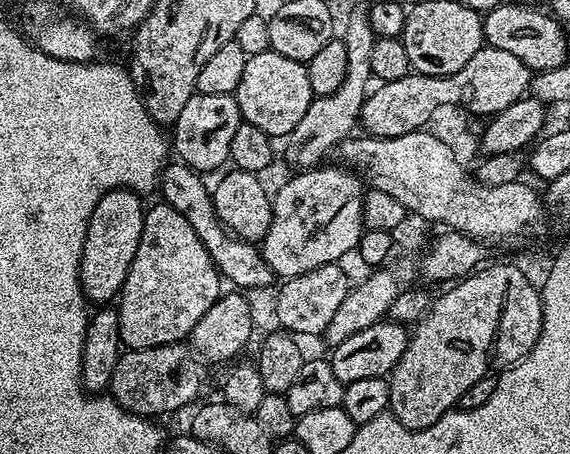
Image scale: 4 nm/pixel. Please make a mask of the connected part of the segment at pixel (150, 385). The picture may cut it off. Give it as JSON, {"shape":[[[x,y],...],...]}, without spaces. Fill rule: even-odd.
{"shape":[[[170,343],[169,345],[157,345],[153,349],[137,349],[136,351],[124,350],[117,361],[117,369],[113,369],[109,394],[126,411],[132,411],[134,415],[148,417],[160,417],[170,411],[179,411],[182,407],[190,408],[196,402],[199,390],[203,387],[203,367],[198,355],[190,346],[183,343]]]}

